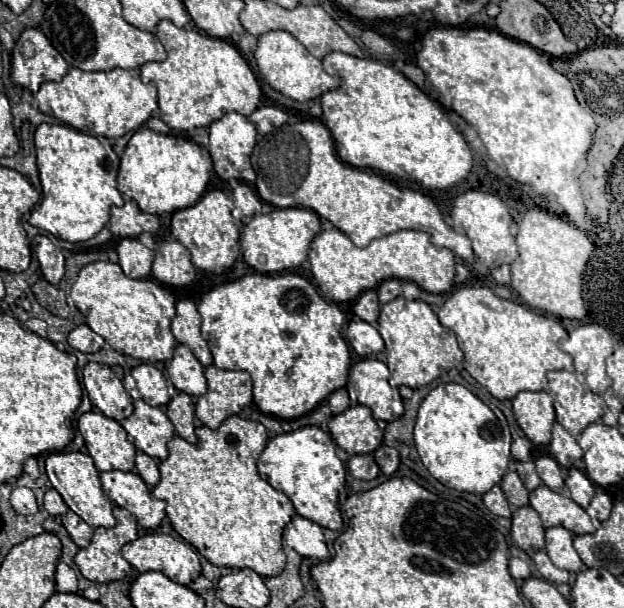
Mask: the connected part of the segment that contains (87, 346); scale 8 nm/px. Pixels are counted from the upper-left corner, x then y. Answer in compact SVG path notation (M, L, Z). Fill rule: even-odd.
M81 324L75 330L71 330L67 336L67 342L71 348L75 348L79 352L97 352L105 346L105 340L101 336L97 336L87 324Z

